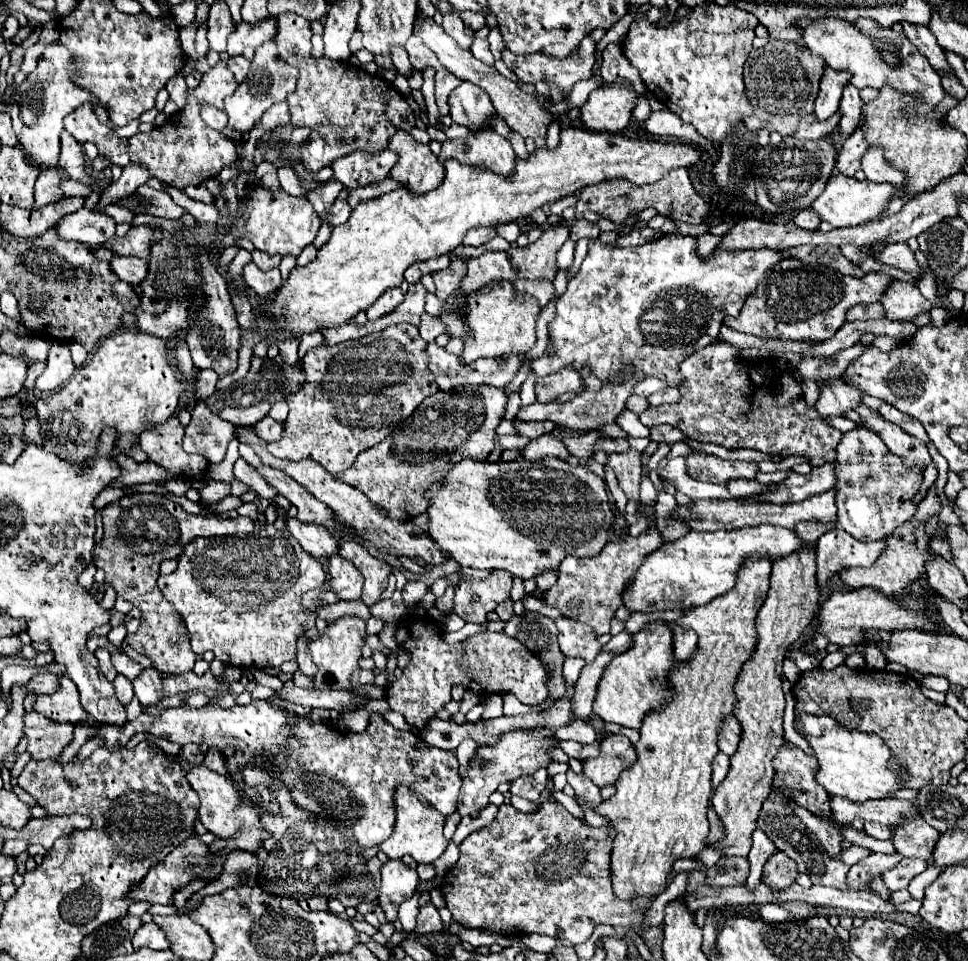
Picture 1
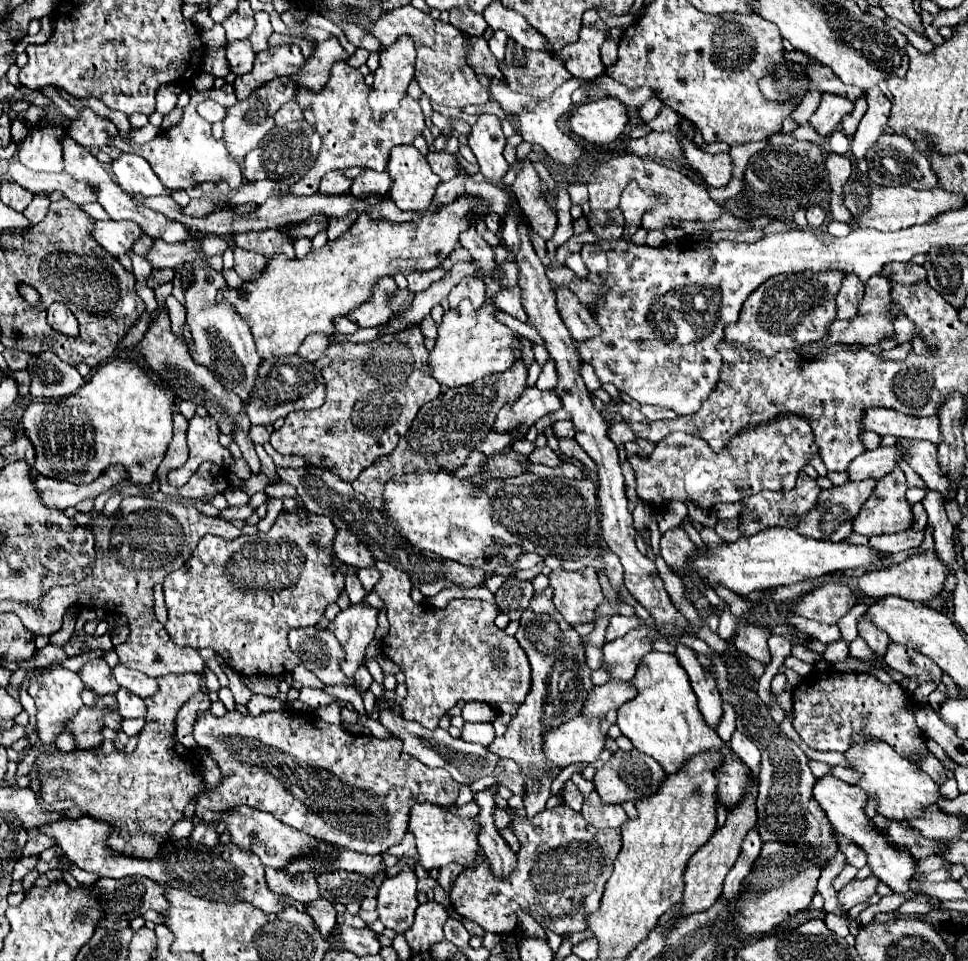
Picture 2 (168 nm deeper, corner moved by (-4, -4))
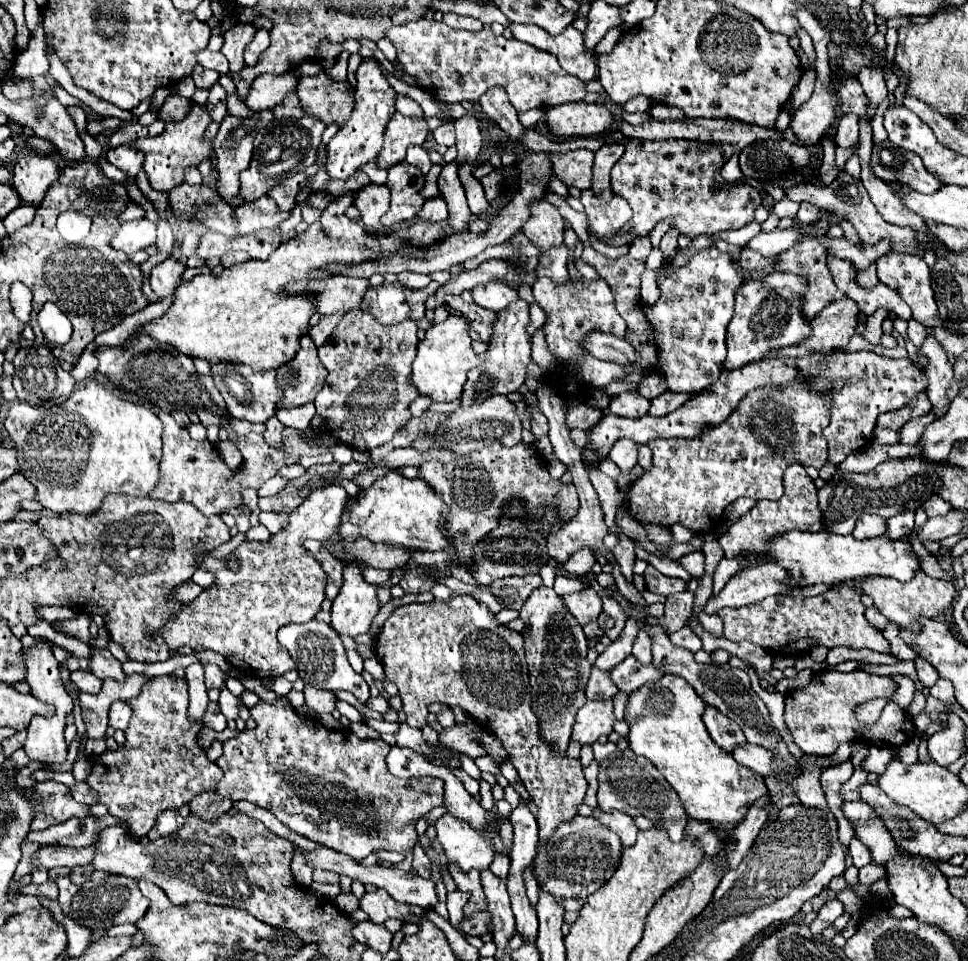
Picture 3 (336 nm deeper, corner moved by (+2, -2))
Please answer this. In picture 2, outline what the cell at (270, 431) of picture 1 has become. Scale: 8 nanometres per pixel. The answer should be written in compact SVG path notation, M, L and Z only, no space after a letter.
M268 425L268 427L252 427L250 429L250 439L254 441L254 443L260 443L260 445L264 445L268 439L270 439L270 433L274 431L274 427L272 425Z

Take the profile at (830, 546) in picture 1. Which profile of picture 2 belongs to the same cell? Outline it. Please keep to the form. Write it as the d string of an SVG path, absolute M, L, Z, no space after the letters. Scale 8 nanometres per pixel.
M902 531L894 535L878 535L878 537L864 537L858 533L852 533L846 543L852 545L866 545L882 553L898 553L898 551L908 551L912 547L918 547L924 539L924 531Z

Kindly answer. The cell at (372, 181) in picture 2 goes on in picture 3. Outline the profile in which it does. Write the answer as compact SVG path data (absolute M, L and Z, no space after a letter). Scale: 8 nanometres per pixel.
M366 185L356 193L356 209L360 211L360 221L362 225L370 231L370 233L378 233L380 231L380 217L388 211L388 203L390 203L390 191L388 187L380 187L380 185Z

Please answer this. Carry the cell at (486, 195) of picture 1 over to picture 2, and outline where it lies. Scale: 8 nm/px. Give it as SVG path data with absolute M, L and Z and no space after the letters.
M462 193L452 203L442 205L436 213L424 215L420 219L408 221L408 223L394 223L388 219L372 219L368 213L360 213L358 219L352 223L352 227L340 235L334 241L328 241L322 249L310 251L302 261L294 259L288 261L284 255L274 255L268 259L268 267L262 273L258 281L244 283L238 289L222 289L218 293L220 299L226 299L236 307L240 317L248 323L252 329L258 353L262 359L270 359L272 355L294 355L302 341L312 333L324 333L334 335L334 319L340 315L348 315L350 309L356 309L358 305L364 305L374 295L374 285L378 279L396 273L410 275L414 271L430 271L448 257L448 253L458 247L458 235L470 227L468 223L468 211L474 215L474 219L482 219L490 211L490 203L480 195Z

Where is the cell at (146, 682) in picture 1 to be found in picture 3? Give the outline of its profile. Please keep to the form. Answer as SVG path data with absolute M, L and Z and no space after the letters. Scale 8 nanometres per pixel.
M92 647L90 651L90 671L98 679L124 681L126 677L122 671L122 663L108 649L98 649L98 647Z

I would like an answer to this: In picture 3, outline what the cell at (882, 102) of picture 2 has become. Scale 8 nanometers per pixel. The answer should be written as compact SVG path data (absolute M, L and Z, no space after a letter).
M862 67L862 71L856 75L866 97L870 99L870 109L866 119L872 119L872 113L880 105L880 101L888 95L886 81L884 81L884 67Z

